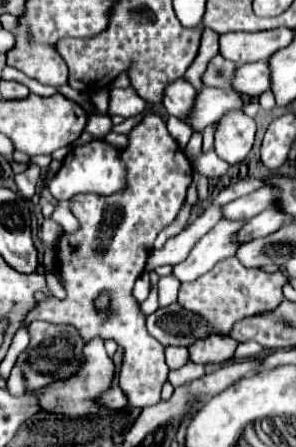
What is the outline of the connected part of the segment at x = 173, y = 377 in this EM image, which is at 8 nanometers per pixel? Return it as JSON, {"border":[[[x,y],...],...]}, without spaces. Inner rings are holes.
{"border":[[[189,362],[183,368],[169,372],[169,382],[173,386],[183,386],[183,384],[189,384],[191,380],[195,380],[195,378],[201,378],[203,374],[205,374],[205,366],[203,364]]]}

